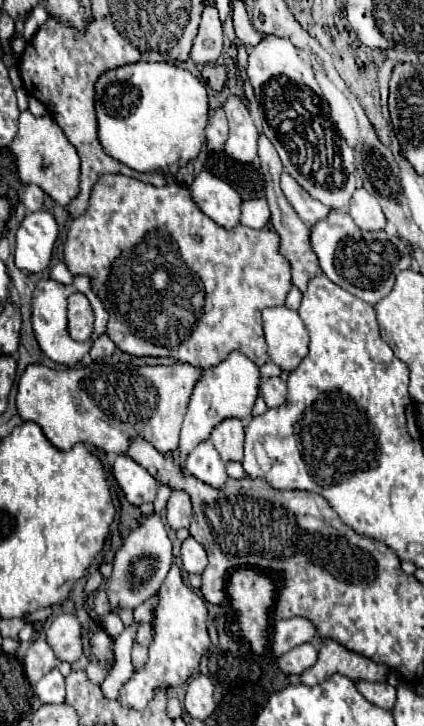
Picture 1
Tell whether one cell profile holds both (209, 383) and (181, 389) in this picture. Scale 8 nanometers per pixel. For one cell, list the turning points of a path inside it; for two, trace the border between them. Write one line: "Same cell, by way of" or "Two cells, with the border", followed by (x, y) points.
Two cells, with the border (173, 454), (178, 450), (183, 420), (187, 413), (194, 387), (200, 380), (201, 370)

